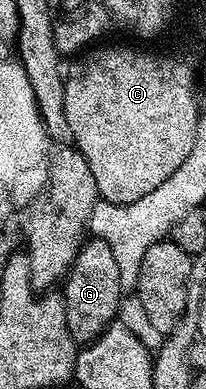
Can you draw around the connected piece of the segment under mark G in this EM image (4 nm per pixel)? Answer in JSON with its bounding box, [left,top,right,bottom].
[62,237,122,344]

